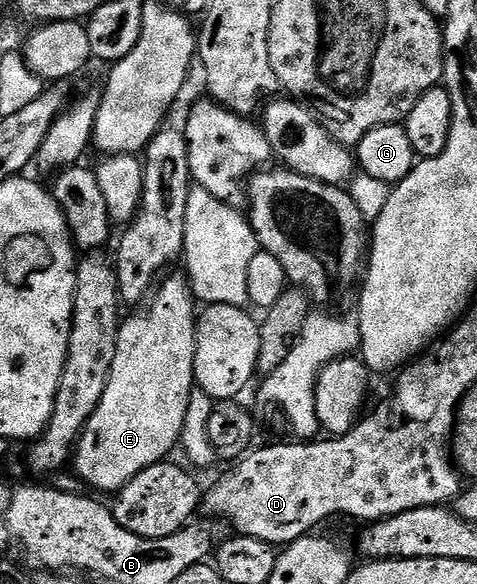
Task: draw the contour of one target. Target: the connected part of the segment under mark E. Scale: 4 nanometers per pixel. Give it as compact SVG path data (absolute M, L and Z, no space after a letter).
M186 274L170 275L152 290L143 305L147 307L140 306L136 315L128 319L126 316L120 322L117 349L113 353L113 365L109 369L105 393L101 393L97 409L93 409L93 415L79 433L79 441L73 452L73 467L75 463L76 473L92 487L92 492L118 493L126 483L133 481L133 477L137 477L137 473L141 473L141 469L164 462L170 456L167 454L179 447L185 412L189 410L189 397L197 389L197 300L192 295Z

